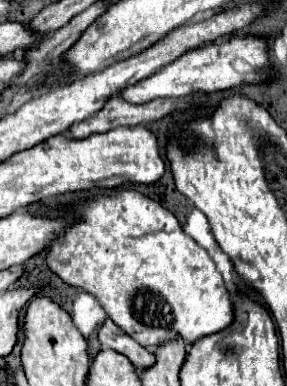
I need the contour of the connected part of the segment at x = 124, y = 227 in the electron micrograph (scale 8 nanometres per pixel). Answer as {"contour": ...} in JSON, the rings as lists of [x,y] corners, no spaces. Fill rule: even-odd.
{"contour":[[[120,190],[116,196],[96,196],[80,202],[68,210],[68,216],[78,216],[80,220],[72,222],[60,238],[52,240],[46,258],[48,268],[66,284],[96,296],[110,320],[144,348],[156,350],[162,342],[176,340],[176,336],[182,336],[182,340],[192,346],[196,340],[232,324],[232,300],[214,260],[182,230],[176,216],[162,204],[136,190]]]}

